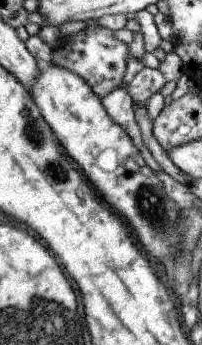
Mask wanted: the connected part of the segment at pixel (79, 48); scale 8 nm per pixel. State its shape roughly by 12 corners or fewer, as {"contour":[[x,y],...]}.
{"contour":[[96,21],[52,63],[104,98],[124,83],[129,45]]}

